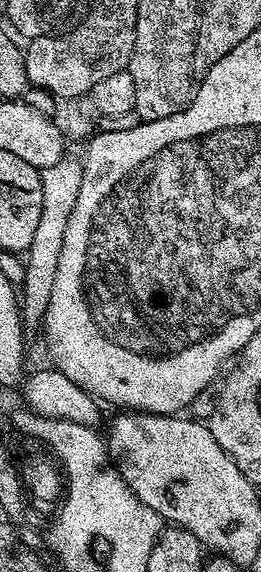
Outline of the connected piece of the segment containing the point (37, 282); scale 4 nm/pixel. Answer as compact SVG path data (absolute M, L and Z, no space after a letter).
M65 158L54 162L54 166L43 169L42 178L42 215L38 218L38 227L30 242L26 259L22 264L24 282L22 285L23 323L39 325L44 319L44 311L54 292L54 274L58 274L58 257L62 254L62 238L66 238L66 222L78 202L78 190L82 190L83 163L79 159Z

